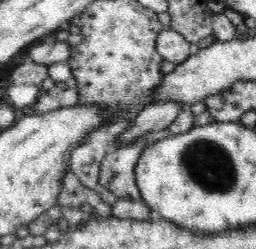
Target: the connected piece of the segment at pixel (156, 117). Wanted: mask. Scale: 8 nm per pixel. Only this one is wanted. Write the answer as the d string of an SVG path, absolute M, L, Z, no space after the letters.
M164 101L144 107L144 110L140 110L140 114L134 118L133 126L120 134L111 148L122 143L131 143L148 132L166 131L174 123L176 116L182 112L183 107L186 105L176 101Z

